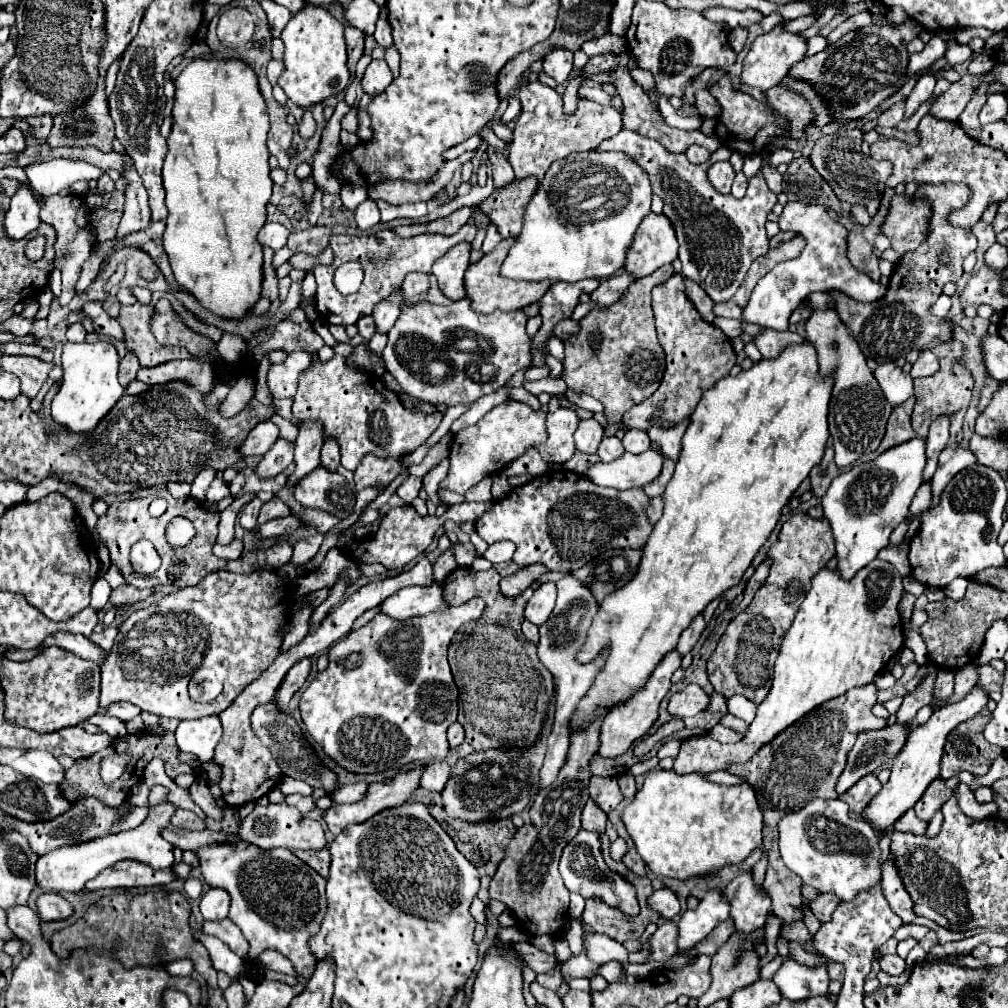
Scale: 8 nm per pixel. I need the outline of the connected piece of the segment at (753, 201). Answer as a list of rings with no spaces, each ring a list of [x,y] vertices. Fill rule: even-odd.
[[[621,130],[617,136],[599,144],[601,152],[623,152],[637,166],[641,166],[651,180],[653,194],[665,202],[663,214],[673,222],[679,240],[679,260],[683,262],[681,274],[699,284],[713,302],[729,300],[729,292],[737,292],[743,284],[751,262],[769,250],[769,238],[765,234],[767,214],[777,202],[777,196],[763,180],[763,172],[749,179],[747,194],[743,200],[731,194],[717,192],[709,180],[709,162],[687,164],[685,154],[665,152],[657,140],[649,140],[633,130]]]

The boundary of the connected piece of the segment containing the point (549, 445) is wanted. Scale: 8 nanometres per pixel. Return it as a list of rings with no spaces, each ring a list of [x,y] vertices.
[[[559,408],[547,414],[547,442],[539,446],[541,458],[551,466],[561,466],[575,454],[573,432],[577,430],[579,416],[571,408]]]

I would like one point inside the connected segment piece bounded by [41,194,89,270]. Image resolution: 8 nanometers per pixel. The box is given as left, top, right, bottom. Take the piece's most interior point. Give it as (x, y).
(60, 211)

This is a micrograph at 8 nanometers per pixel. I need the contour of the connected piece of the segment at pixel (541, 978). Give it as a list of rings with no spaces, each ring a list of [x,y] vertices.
[[[555,968],[551,972],[537,974],[536,981],[542,987],[556,992],[564,980],[559,968]]]

